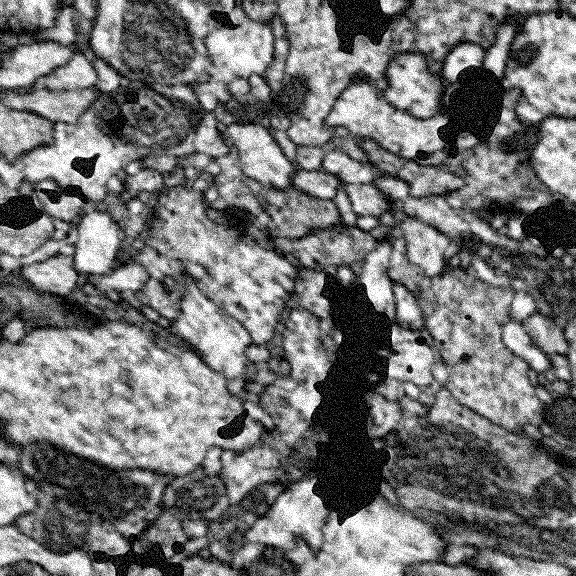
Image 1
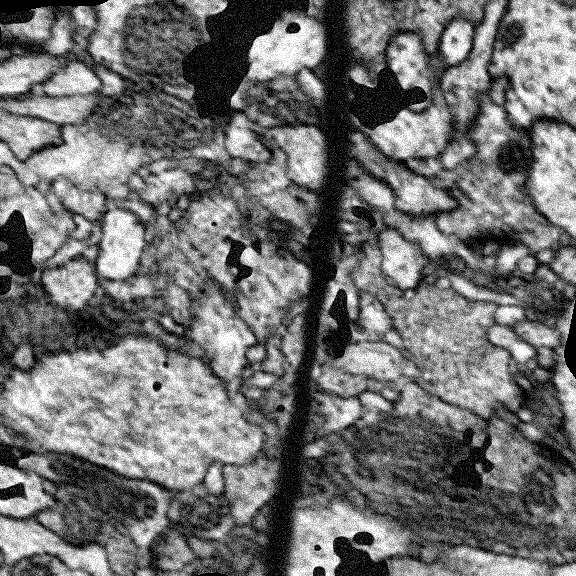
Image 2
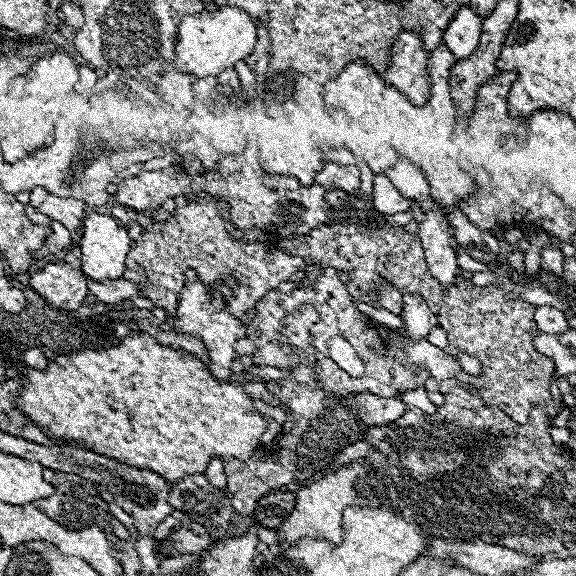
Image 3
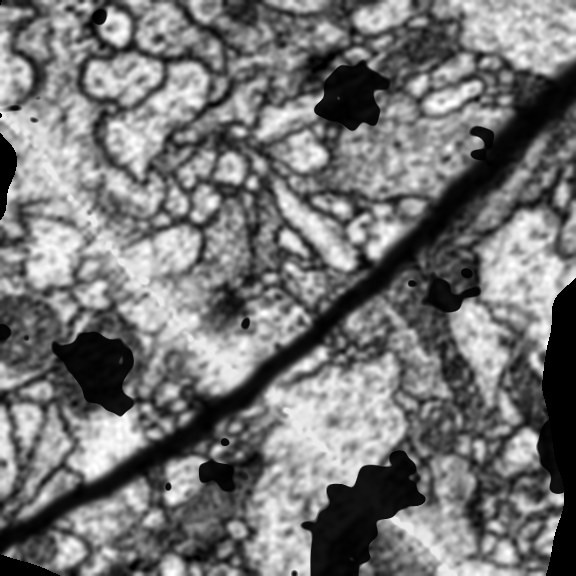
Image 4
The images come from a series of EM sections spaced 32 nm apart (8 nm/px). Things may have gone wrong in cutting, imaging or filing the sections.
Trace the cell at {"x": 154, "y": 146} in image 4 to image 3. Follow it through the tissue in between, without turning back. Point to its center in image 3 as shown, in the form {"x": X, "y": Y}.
{"x": 362, "y": 93}

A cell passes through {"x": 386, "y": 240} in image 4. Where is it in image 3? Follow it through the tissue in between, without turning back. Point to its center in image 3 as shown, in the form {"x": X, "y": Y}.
{"x": 443, "y": 367}

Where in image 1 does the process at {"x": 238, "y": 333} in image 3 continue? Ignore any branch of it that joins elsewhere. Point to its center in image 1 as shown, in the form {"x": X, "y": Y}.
{"x": 214, "y": 334}

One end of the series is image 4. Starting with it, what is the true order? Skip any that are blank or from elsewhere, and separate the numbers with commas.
4, 1, 2, 3

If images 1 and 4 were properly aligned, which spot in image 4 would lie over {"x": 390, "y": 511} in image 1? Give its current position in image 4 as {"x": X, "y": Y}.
{"x": 498, "y": 245}

